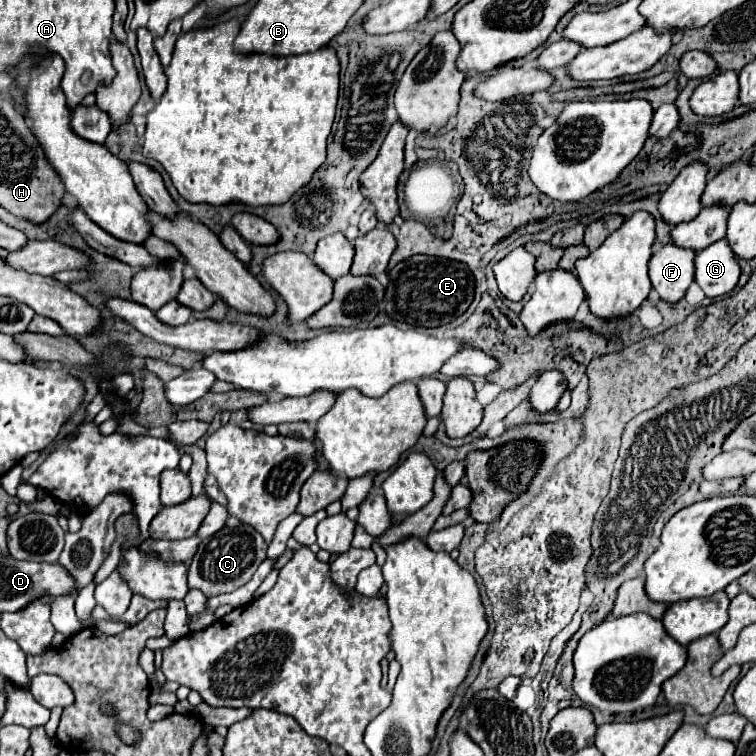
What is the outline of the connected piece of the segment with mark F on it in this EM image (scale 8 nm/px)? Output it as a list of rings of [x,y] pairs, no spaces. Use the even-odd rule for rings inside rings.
[[[663,245],[649,261],[649,279],[659,297],[671,305],[679,303],[695,277],[695,253],[675,245]]]

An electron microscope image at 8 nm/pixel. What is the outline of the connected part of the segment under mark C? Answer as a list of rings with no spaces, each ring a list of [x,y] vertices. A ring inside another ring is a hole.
[[[251,525],[223,527],[199,543],[197,553],[189,565],[189,587],[203,591],[207,597],[231,593],[253,577],[261,561],[265,561],[265,551],[267,545],[263,537]]]

